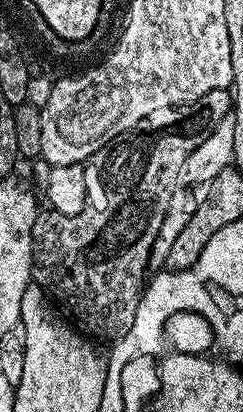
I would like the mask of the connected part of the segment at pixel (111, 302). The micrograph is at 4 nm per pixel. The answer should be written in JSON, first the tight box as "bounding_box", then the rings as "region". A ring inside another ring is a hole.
{"bounding_box":[31,119,208,340],"region":[[[187,119],[180,127],[171,127],[168,131],[161,132],[160,135],[139,135],[140,133],[124,133],[118,135],[115,139],[112,139],[111,142],[106,143],[101,149],[97,149],[97,153],[91,155],[91,158],[87,160],[83,168],[83,172],[85,173],[85,193],[87,196],[85,197],[85,209],[81,209],[81,213],[77,213],[76,215],[62,215],[50,209],[43,209],[38,212],[36,220],[33,221],[32,229],[31,278],[47,292],[48,296],[50,296],[88,336],[94,337],[96,340],[123,339],[130,331],[134,332],[136,330],[135,318],[139,312],[139,304],[143,298],[145,280],[148,278],[149,268],[151,267],[151,250],[153,249],[153,243],[159,239],[161,221],[165,221],[165,213],[169,209],[171,190],[175,188],[175,182],[181,173],[181,165],[185,165],[185,157],[189,157],[189,153],[193,153],[193,149],[197,149],[197,145],[201,145],[201,141],[206,137],[207,133],[208,128],[206,126],[198,127],[193,120]]]}

